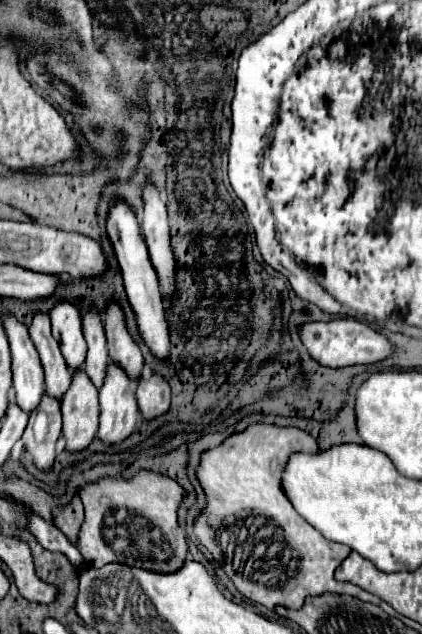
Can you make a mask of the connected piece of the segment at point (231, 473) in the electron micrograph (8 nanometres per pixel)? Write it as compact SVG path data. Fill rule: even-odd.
M253 423L245 431L229 435L221 445L203 451L197 479L205 491L207 505L193 523L199 545L203 545L213 555L213 561L225 569L243 597L269 609L275 605L299 609L305 597L329 591L375 603L389 615L401 617L391 605L361 587L335 581L333 571L351 549L327 541L319 531L311 529L311 525L295 513L287 497L283 497L277 475L293 451L315 453L319 447L315 439L299 427L267 423ZM269 463L277 463L277 471L273 471Z

